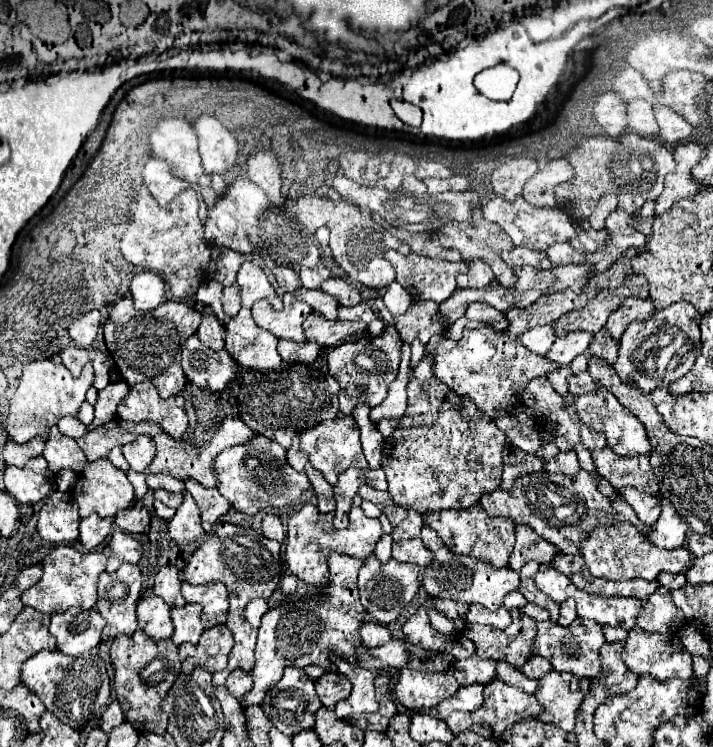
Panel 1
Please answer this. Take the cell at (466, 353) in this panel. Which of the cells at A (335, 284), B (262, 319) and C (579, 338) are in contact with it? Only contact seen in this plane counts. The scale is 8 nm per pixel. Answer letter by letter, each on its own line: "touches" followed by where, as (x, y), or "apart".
A: apart
B: apart
C: touches (552, 361)

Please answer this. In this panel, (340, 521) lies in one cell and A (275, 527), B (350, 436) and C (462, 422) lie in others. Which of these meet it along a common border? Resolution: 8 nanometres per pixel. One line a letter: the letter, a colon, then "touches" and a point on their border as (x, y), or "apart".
A: apart
B: touches (346, 469)
C: touches (385, 477)

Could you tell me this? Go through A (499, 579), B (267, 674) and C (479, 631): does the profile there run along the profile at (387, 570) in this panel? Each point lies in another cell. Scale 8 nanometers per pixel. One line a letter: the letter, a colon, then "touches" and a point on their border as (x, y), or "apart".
A: touches (419, 575)
B: touches (359, 592)
C: apart

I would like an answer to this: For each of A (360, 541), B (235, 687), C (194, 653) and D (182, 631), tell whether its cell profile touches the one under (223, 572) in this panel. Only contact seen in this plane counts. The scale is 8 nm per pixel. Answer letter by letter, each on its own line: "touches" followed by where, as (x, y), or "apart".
A: touches (283, 556)
B: touches (234, 669)
C: touches (231, 648)
D: apart

